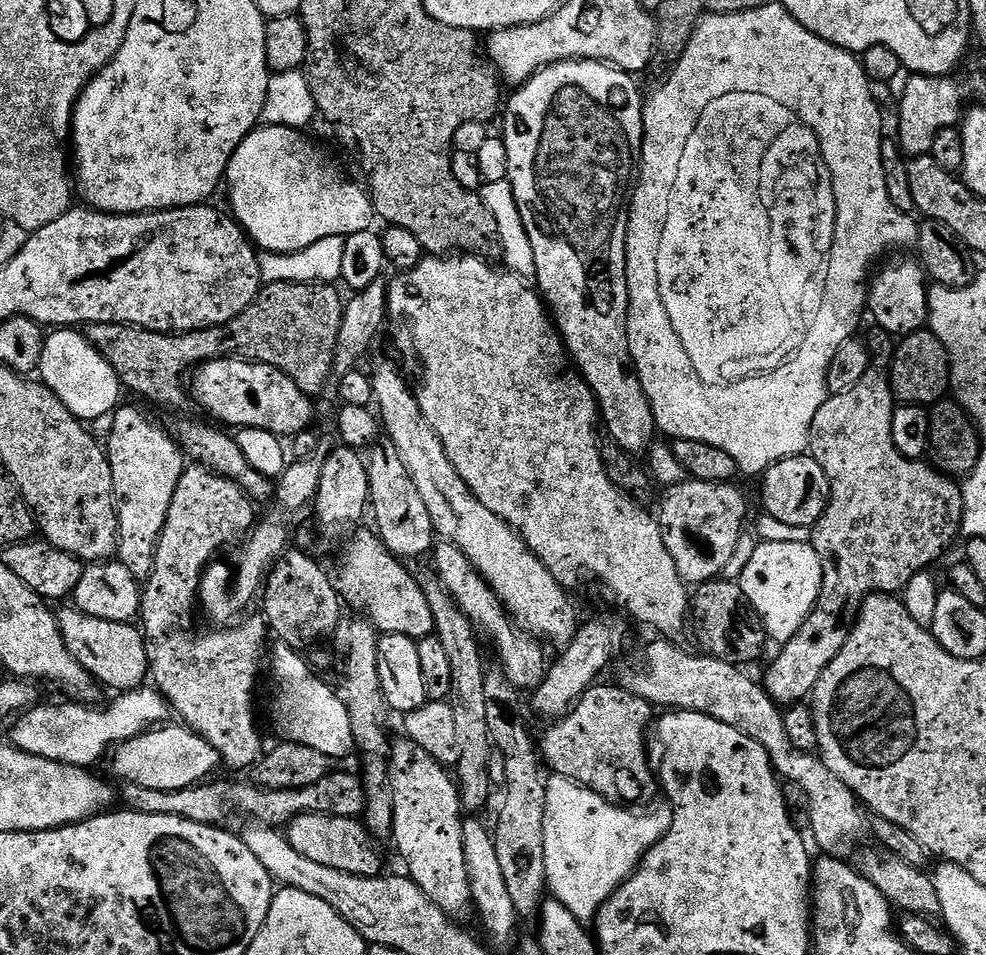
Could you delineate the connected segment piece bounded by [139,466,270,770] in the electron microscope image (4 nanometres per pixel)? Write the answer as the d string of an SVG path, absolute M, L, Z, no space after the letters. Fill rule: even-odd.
M203 466L185 467L178 490L174 490L174 498L170 502L170 514L166 514L166 526L162 526L154 566L142 584L139 615L139 619L144 620L144 645L148 651L150 680L156 691L168 701L171 711L184 719L181 720L183 727L197 732L203 740L210 742L210 746L214 746L225 765L228 763L232 768L245 770L251 769L262 755L260 728L256 725L256 683L260 680L260 667L266 664L270 629L265 617L257 614L249 615L234 628L200 632L192 636L192 611L197 611L200 579L204 577L208 565L223 553L220 551L227 544L235 545L241 537L253 531L258 515L252 508L255 508L254 501L233 480Z

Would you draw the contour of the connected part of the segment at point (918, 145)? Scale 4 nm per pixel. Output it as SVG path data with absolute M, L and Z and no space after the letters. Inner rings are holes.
M913 74L910 82L902 85L900 96L900 136L898 135L898 143L905 155L911 158L913 156L926 156L931 153L934 146L934 134L938 134L938 130L946 130L947 128L957 127L962 120L962 107L964 88L952 76L918 76Z

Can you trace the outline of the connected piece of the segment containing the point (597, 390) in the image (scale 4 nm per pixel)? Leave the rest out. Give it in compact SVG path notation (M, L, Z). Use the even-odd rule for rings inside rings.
M563 60L557 64L552 64L549 68L543 68L538 74L530 77L525 84L519 85L515 89L516 92L512 97L507 97L506 107L502 112L502 120L504 116L504 132L502 131L502 139L506 146L506 158L508 159L508 181L512 183L512 193L514 194L514 202L518 202L518 210L522 214L522 226L526 226L526 234L530 234L530 246L534 246L534 262L536 263L535 283L538 285L539 291L542 293L543 299L546 301L547 307L550 309L551 315L554 317L554 323L560 330L561 336L564 338L564 347L568 349L568 355L581 376L590 386L590 390L596 396L596 407L599 415L602 417L602 424L608 427L611 443L619 446L626 454L642 454L649 451L650 442L655 441L658 436L656 419L650 410L650 402L646 398L646 390L642 390L642 382L636 373L636 367L632 365L632 355L630 354L630 346L628 345L628 267L626 266L626 234L628 233L628 209L632 207L632 190L636 183L638 175L638 161L640 159L640 151L643 146L643 112L645 97L640 96L640 88L635 84L633 77L627 72L623 72L620 68L613 68L611 64L602 64L598 60Z

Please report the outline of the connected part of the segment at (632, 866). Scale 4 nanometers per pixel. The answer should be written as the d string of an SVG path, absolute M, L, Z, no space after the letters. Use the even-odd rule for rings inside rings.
M555 774L547 777L548 785L546 786L546 878L548 879L546 888L555 899L562 902L562 906L566 906L566 910L570 910L570 914L574 914L574 918L578 918L582 922L592 922L600 913L607 900L632 877L632 873L640 867L640 859L649 852L652 847L659 842L670 829L672 829L672 809L664 806L664 808L656 808L652 812L652 816L643 816L640 810L633 810L628 806L619 804L609 804L606 798L602 798L596 792L591 792L589 788L584 788L581 784L575 784L570 778L558 776Z

